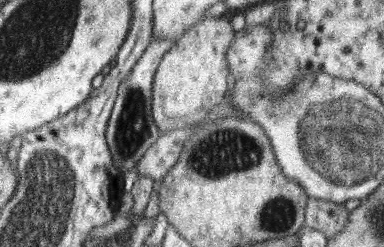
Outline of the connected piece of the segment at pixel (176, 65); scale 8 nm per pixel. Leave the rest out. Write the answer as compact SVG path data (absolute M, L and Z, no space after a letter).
M228 16L210 17L194 24L194 27L190 28L186 35L178 39L173 49L166 53L157 69L153 83L153 116L162 132L174 132L200 123L204 118L209 117L210 112L214 111L218 104L225 100L232 82L229 52L236 39L237 32L230 25Z

